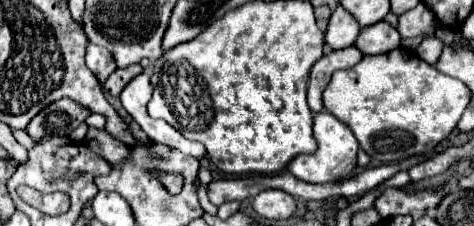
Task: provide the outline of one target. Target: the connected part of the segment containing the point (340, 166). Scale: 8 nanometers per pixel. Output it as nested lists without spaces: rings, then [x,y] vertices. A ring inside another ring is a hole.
[[[322,110],[320,114],[314,114],[314,138],[318,142],[318,150],[312,156],[298,156],[294,162],[288,164],[288,170],[296,178],[312,184],[344,180],[356,168],[356,152],[358,152],[356,136],[350,132],[346,124],[336,120],[330,112]]]

